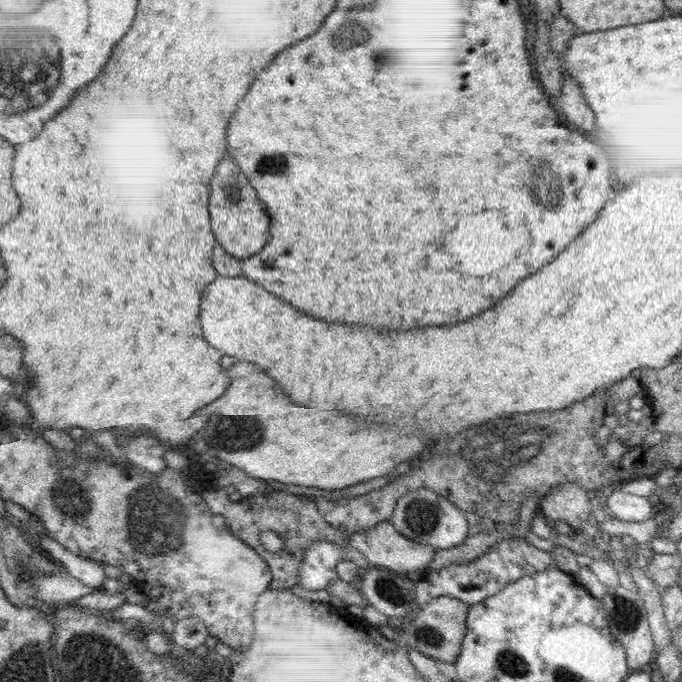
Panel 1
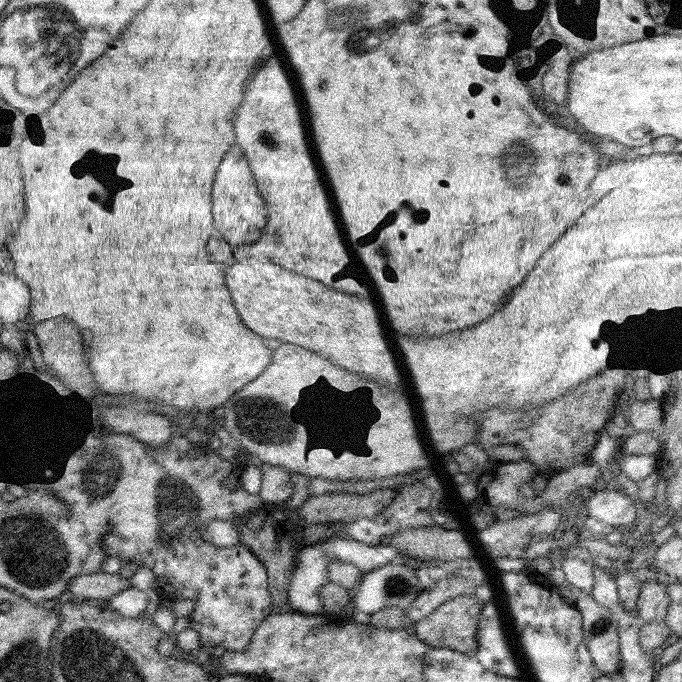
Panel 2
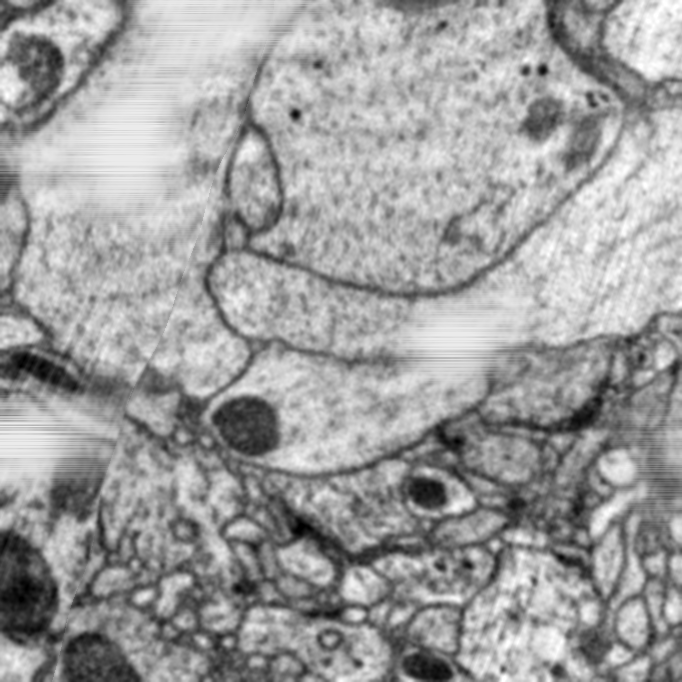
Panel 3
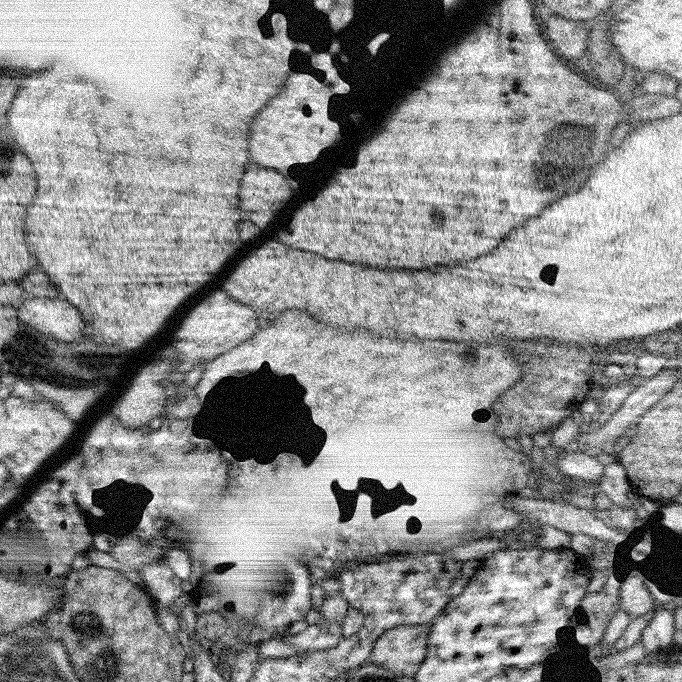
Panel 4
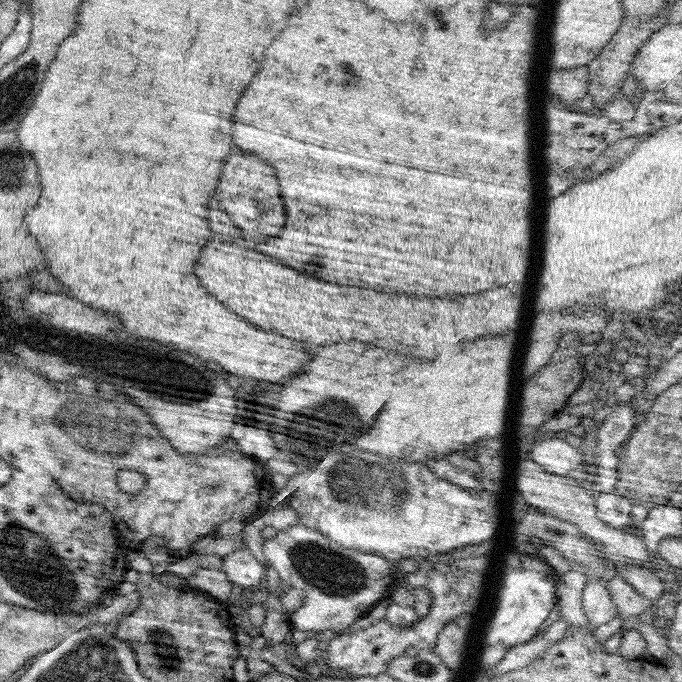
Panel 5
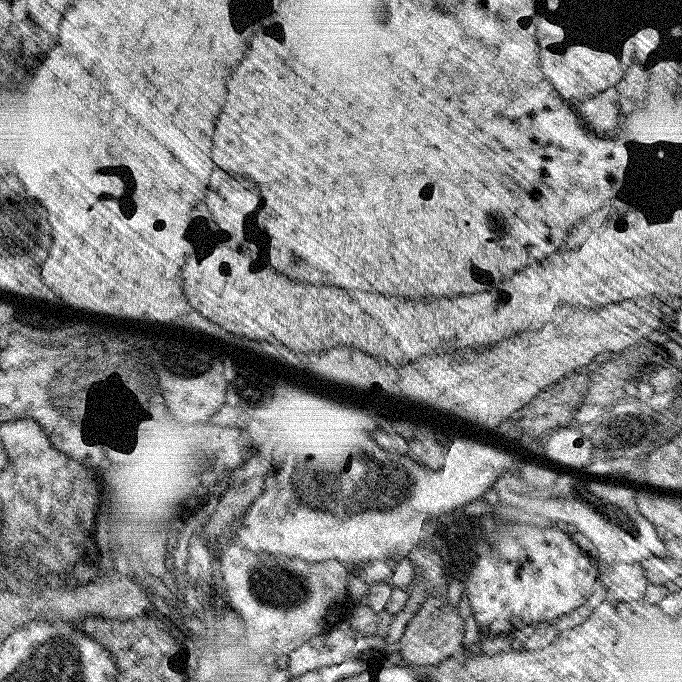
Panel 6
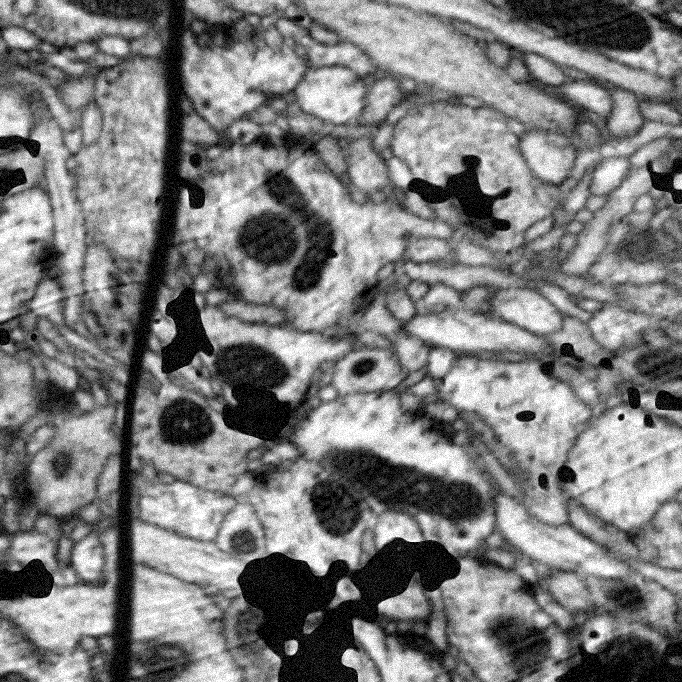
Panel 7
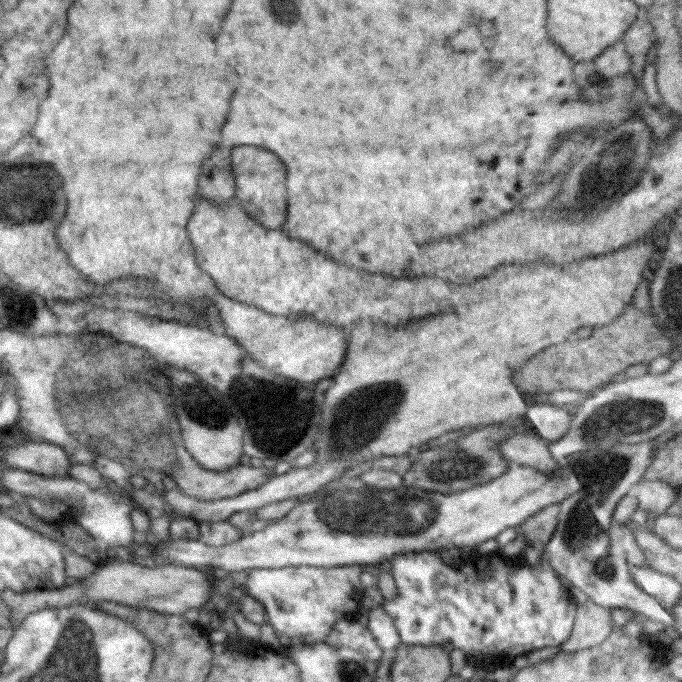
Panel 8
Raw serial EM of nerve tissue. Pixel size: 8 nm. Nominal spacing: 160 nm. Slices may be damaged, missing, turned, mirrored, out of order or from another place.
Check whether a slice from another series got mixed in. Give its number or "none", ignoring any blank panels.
7

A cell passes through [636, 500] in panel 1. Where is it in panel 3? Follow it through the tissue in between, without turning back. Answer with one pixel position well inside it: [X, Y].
[617, 466]

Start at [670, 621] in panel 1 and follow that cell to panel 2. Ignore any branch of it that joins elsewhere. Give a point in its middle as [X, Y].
[653, 602]

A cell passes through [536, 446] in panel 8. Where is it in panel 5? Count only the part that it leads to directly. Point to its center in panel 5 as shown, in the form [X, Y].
[558, 496]

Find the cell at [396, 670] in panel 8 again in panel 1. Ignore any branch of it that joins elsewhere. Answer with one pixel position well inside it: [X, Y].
[437, 630]

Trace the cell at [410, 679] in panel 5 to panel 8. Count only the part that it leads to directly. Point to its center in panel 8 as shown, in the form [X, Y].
[328, 672]

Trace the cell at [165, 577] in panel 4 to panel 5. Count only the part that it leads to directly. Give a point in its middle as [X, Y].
[242, 569]

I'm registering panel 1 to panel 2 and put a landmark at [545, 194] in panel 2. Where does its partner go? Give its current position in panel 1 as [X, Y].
[566, 197]

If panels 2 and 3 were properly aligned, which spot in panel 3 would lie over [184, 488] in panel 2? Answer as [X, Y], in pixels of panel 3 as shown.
[160, 487]

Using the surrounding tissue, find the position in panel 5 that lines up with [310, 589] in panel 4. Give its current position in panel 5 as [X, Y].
[374, 582]

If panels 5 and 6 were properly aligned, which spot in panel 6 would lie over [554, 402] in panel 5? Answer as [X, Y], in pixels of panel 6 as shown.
[573, 407]

